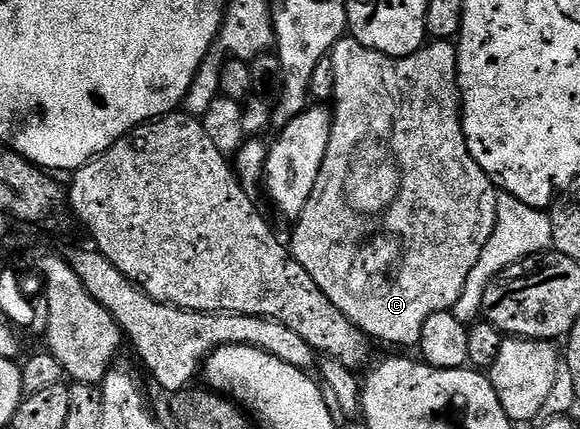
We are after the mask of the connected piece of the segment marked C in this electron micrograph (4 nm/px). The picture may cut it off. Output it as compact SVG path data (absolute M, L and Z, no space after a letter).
M346 35L333 46L332 61L333 105L331 104L331 112L333 126L331 127L331 143L327 143L327 155L323 155L323 167L319 167L319 179L315 182L315 191L311 191L311 199L307 199L307 207L303 207L303 211L295 219L294 225L297 226L293 229L291 252L294 259L303 267L303 271L307 271L307 275L311 275L311 279L315 279L315 283L319 283L319 291L323 291L323 295L327 299L331 299L331 303L343 315L347 315L347 319L351 319L351 323L358 325L370 339L374 342L386 341L389 345L411 345L411 347L417 347L420 343L420 336L423 335L423 325L427 322L427 319L430 319L431 315L435 315L437 312L450 312L453 304L459 299L459 295L463 295L463 287L467 283L467 275L471 275L471 270L475 267L475 263L479 263L479 255L483 255L483 247L487 247L487 239L491 239L491 231L497 222L499 190L494 185L493 180L479 167L479 163L475 163L475 159L465 145L465 134L461 132L461 95L457 88L457 47L453 41L433 41L428 47L422 47L418 53L413 53L409 57L390 59L381 53L371 53L365 46L364 41L352 35Z

